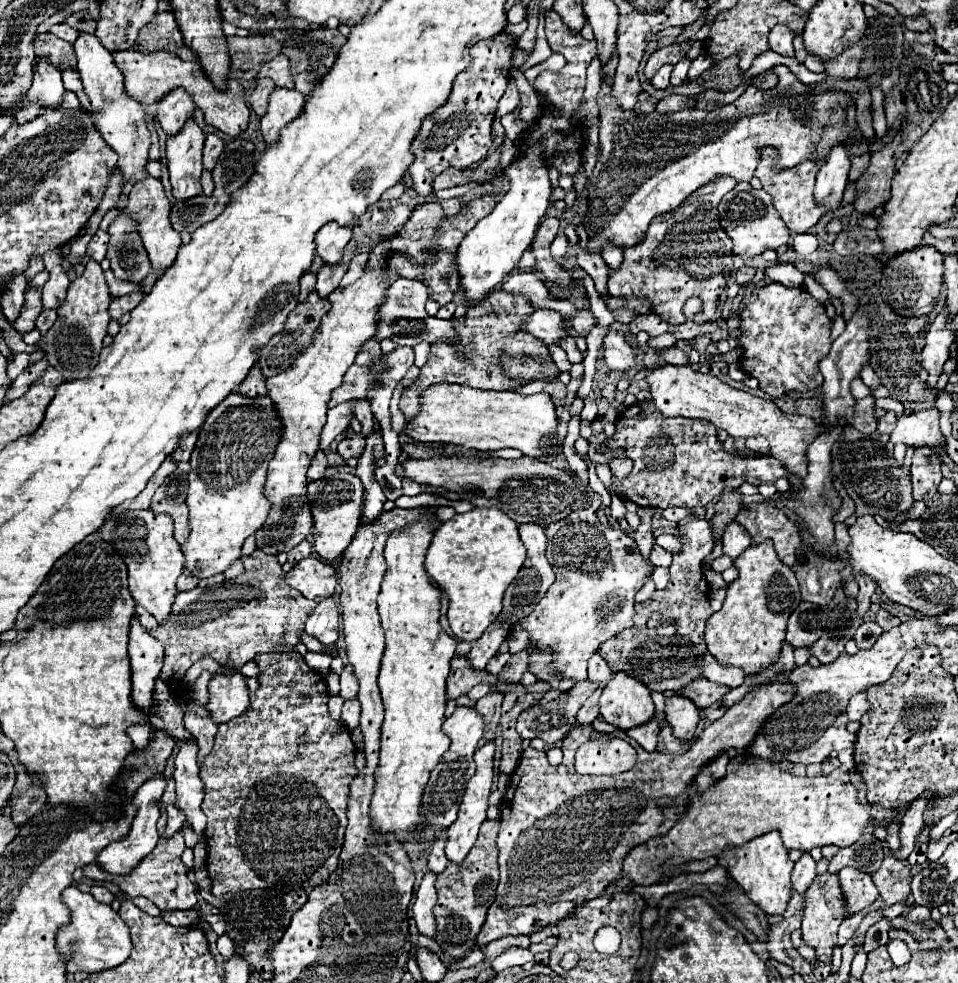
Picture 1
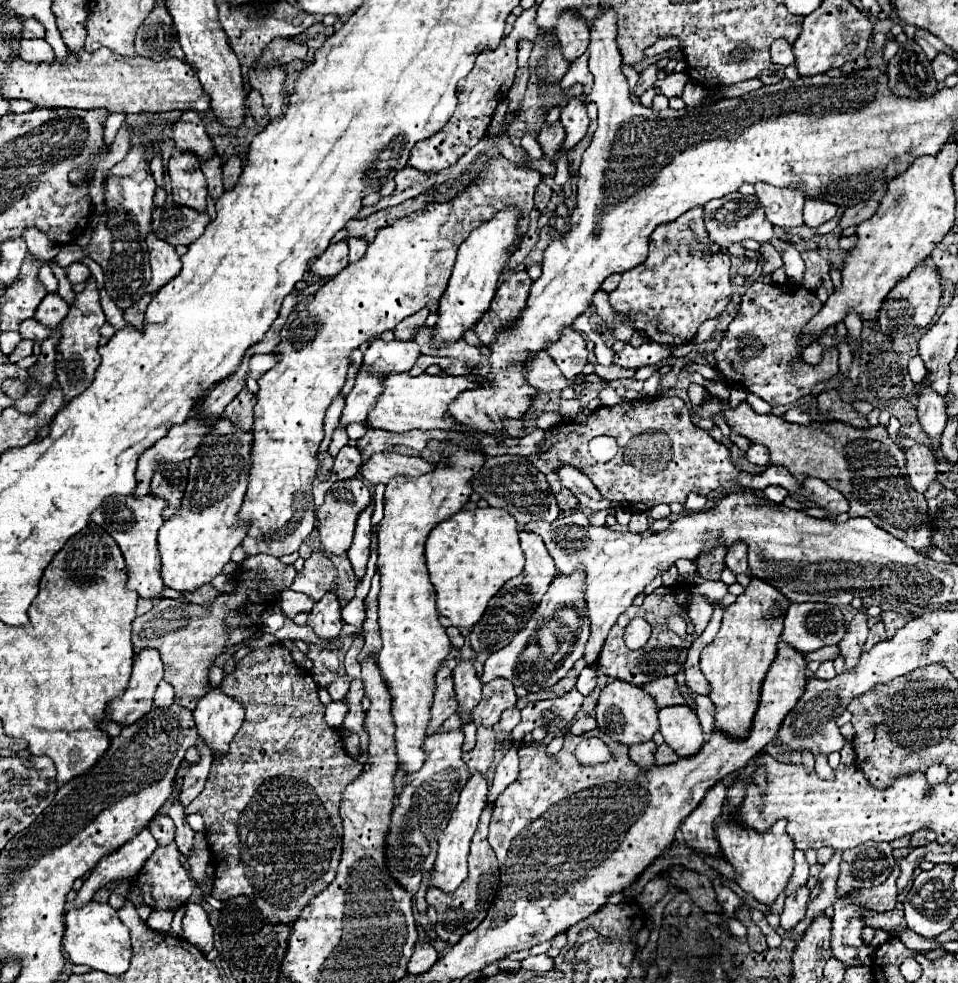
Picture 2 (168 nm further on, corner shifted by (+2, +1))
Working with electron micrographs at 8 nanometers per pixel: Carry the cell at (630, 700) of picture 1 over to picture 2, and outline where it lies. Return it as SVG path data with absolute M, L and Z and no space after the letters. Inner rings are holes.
M614 679L600 693L600 699L596 705L596 721L598 721L598 729L602 733L610 735L614 741L618 741L622 745L646 743L658 731L658 707L652 701L652 697L648 697L648 693L644 693L642 687L628 685L624 681Z

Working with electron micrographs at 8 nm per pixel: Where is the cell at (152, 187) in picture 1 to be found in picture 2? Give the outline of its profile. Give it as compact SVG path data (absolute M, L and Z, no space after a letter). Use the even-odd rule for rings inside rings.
M154 233L148 235L148 249L150 249L150 265L152 265L152 281L148 285L148 293L156 293L168 281L172 281L176 273L180 273L182 263L174 247L154 237Z

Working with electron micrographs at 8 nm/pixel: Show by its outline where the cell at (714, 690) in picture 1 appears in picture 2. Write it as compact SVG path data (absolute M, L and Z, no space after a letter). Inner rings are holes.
M660 677L656 681L648 681L648 685L642 685L646 693L650 693L658 707L670 707L670 705L684 705L686 699L680 695L674 677Z

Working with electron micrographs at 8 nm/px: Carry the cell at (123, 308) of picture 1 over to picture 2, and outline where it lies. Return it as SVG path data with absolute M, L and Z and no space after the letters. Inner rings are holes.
M144 295L136 305L132 305L130 309L124 311L124 319L126 319L132 327L136 327L138 331L140 331L142 325L144 325L144 313L146 313L146 307L148 307L150 299L152 299L152 295Z

